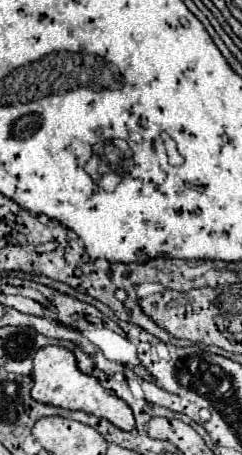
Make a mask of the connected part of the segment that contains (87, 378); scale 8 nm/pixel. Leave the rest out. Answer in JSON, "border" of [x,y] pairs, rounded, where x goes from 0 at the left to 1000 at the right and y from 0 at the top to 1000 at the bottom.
{"border":[[[207,758],[207,763],[157,767],[149,785],[140,785],[132,833],[140,833],[132,873],[165,886],[207,886],[207,890],[240,890],[264,899],[331,899],[331,903],[380,908],[397,916],[446,921],[455,930],[471,930],[504,947],[554,943],[554,912],[545,912],[545,899],[529,895],[529,886],[455,868],[388,824],[339,820],[322,807],[314,780],[273,763]]]}

